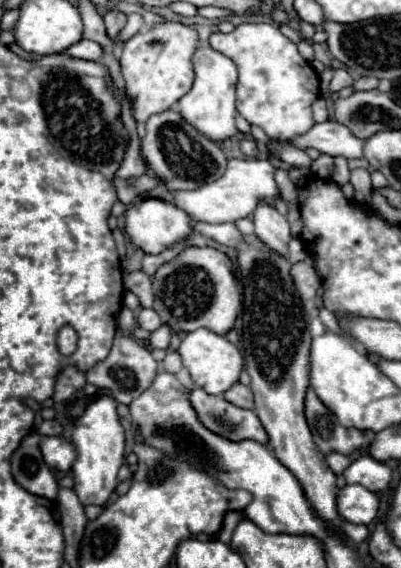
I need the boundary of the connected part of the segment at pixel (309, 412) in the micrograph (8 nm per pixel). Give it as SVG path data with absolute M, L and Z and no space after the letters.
M312 387L306 391L304 415L318 449L358 449L366 447L374 439L372 431L342 427L334 413L326 409L318 395L314 395Z

